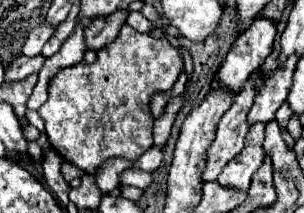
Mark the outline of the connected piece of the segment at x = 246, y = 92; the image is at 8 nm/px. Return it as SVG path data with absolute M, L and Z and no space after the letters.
M245 82L233 106L223 114L215 132L215 140L207 148L207 166L203 170L203 182L217 180L221 168L243 150L245 136L249 132L247 112L253 104L253 98L255 90L251 88L251 82Z

